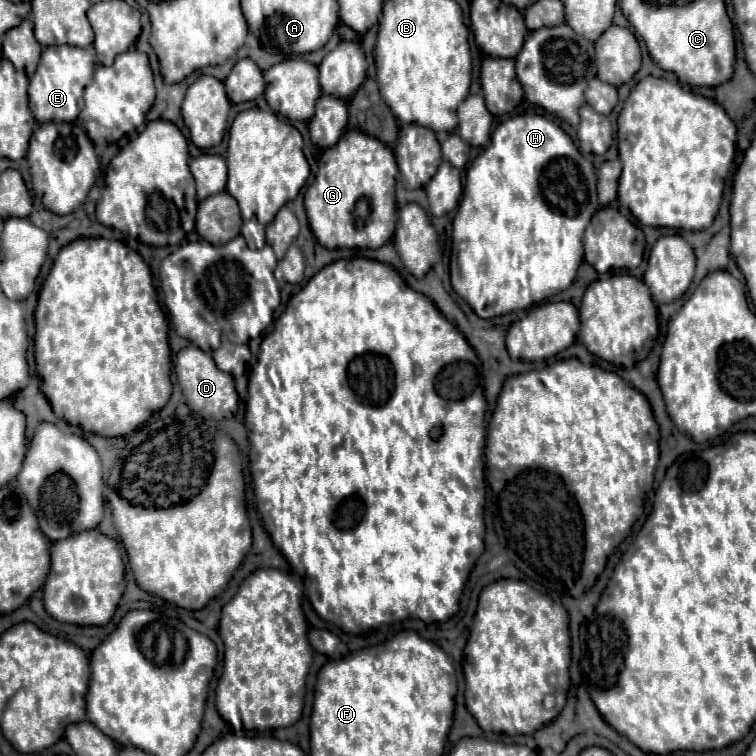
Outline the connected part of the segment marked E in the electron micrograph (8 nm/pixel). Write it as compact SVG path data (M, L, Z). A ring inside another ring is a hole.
M72 45L44 47L44 55L40 57L36 73L30 77L28 87L30 109L36 121L40 123L74 121L80 113L80 99L84 95L84 87L92 81L92 73L94 73L94 53L90 49Z

